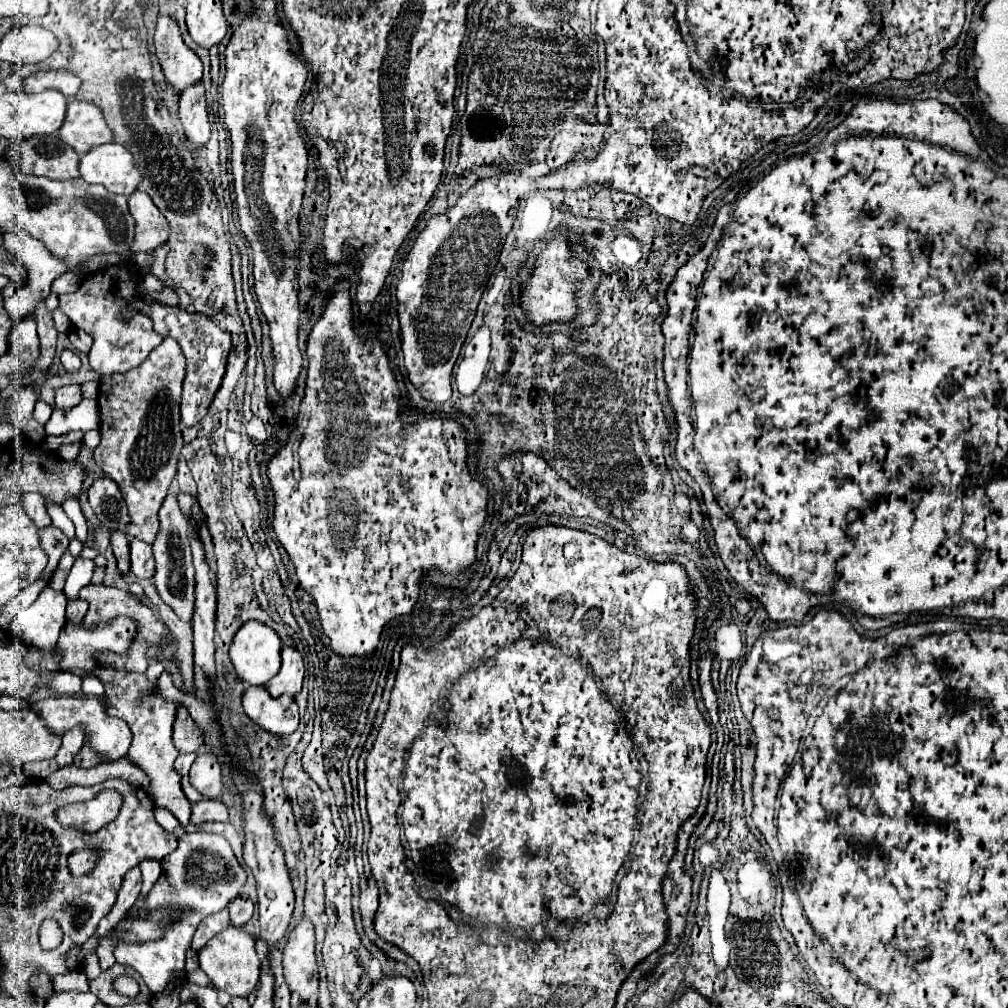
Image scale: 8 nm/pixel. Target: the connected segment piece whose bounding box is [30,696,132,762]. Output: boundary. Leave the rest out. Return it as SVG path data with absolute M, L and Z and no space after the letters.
M58 696L58 698L36 700L30 706L46 722L48 730L52 730L58 736L64 736L74 726L82 726L84 742L90 744L104 758L104 762L116 762L128 752L128 746L132 742L132 732L128 730L126 722L108 716L102 702L94 696Z

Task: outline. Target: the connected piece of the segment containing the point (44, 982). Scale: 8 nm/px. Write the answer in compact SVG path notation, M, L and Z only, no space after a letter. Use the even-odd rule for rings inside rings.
M38 974L38 976L34 976L34 978L30 980L30 988L32 988L34 994L40 996L42 1000L48 1000L48 998L54 994L54 990L50 988L50 980L48 980L46 974Z

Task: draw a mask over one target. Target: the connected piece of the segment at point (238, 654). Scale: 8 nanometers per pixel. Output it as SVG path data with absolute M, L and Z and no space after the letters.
M252 620L234 634L230 658L242 682L264 686L280 670L280 652L280 636L270 626Z

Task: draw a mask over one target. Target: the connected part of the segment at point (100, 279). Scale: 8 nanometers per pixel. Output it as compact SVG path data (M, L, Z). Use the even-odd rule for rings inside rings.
M112 266L82 278L82 284L72 294L60 294L60 310L74 322L74 326L86 330L92 338L90 364L100 376L124 374L140 366L148 354L162 342L162 336L152 330L152 320L146 314L128 308L128 302L138 298L136 282L138 274L132 268Z

